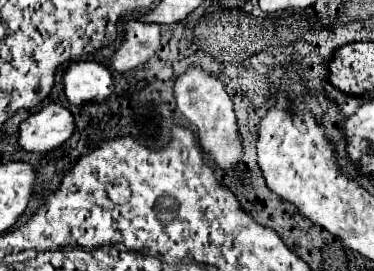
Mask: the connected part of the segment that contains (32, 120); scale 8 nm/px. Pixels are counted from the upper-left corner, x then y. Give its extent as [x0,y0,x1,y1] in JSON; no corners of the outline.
[18,103,74,153]

